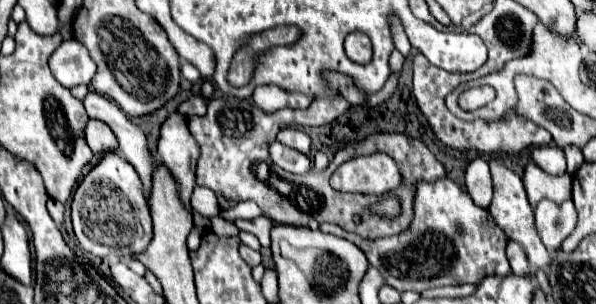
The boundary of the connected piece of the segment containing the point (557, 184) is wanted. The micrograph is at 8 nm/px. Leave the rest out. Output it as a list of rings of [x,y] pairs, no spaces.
[[[530,162],[524,170],[524,188],[530,200],[530,206],[536,208],[536,204],[542,198],[554,200],[554,202],[564,202],[570,198],[570,174],[562,174],[562,176],[552,176],[548,172],[544,172],[542,168],[538,168],[534,162]]]

